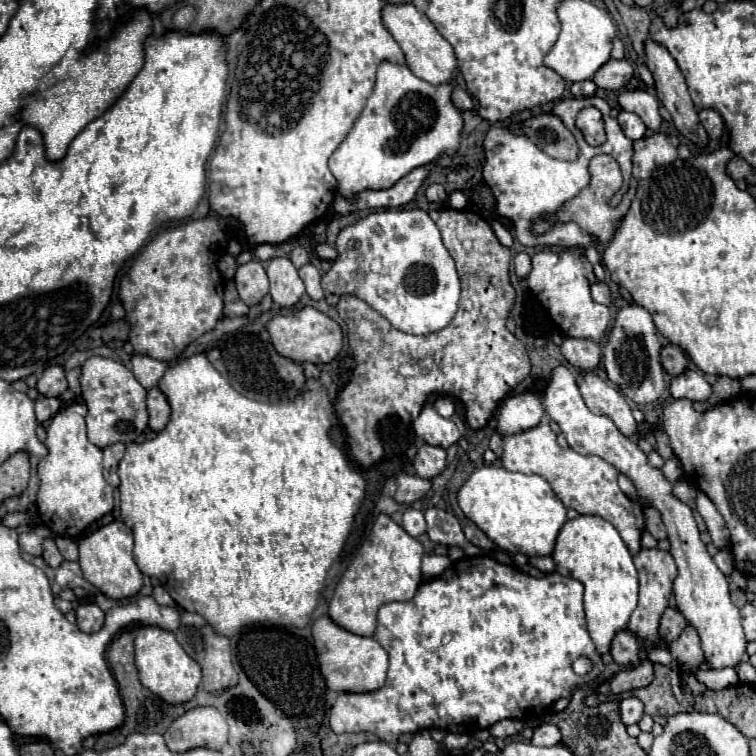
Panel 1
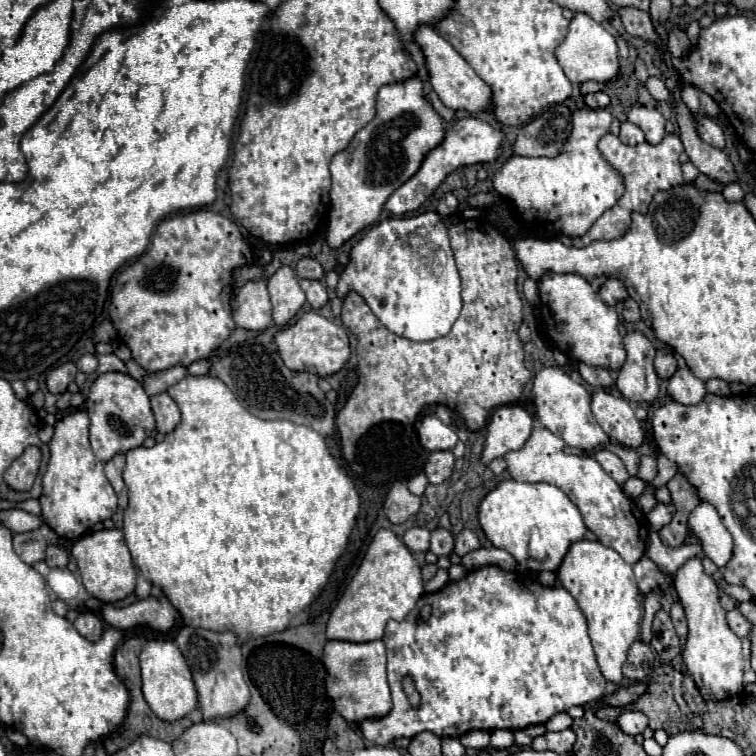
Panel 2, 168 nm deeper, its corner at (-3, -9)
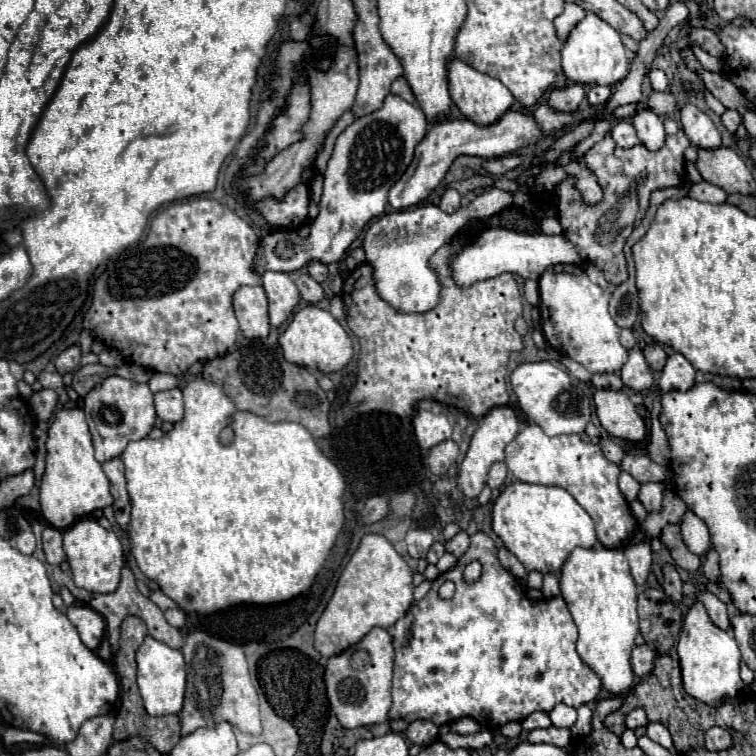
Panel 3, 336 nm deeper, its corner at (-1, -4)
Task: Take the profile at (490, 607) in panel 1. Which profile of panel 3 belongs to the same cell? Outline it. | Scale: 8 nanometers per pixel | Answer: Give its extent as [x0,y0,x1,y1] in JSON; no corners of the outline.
[389,532,601,728]

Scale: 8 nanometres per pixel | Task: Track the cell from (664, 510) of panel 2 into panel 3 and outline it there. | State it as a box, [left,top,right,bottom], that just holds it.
[637,482,665,512]

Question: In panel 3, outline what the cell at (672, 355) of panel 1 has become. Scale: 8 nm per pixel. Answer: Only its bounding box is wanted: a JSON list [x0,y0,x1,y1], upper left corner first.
[643,344,667,372]

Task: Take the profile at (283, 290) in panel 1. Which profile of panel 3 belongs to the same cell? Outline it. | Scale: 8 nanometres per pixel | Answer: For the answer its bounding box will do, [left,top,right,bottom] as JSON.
[263,272,299,328]

